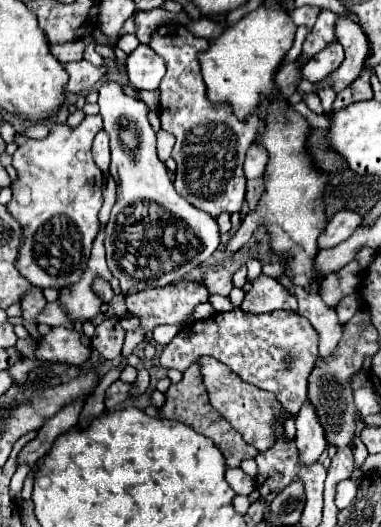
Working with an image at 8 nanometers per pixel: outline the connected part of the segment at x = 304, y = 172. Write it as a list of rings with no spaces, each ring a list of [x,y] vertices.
[[[286,100],[270,102],[268,116],[266,116],[266,130],[256,140],[264,144],[270,154],[270,160],[264,172],[266,192],[262,194],[258,208],[254,212],[248,212],[238,232],[230,236],[224,252],[230,256],[236,254],[250,240],[256,226],[264,224],[270,234],[272,248],[282,254],[282,260],[288,258],[286,276],[290,276],[296,286],[308,288],[308,282],[314,276],[318,276],[318,272],[312,266],[312,260],[318,252],[316,238],[324,232],[324,226],[326,226],[324,204],[322,204],[322,190],[324,190],[326,178],[318,170],[314,170],[306,154],[306,148],[304,148],[304,140],[308,134],[306,120],[300,114],[288,110],[286,104],[288,104]]]

